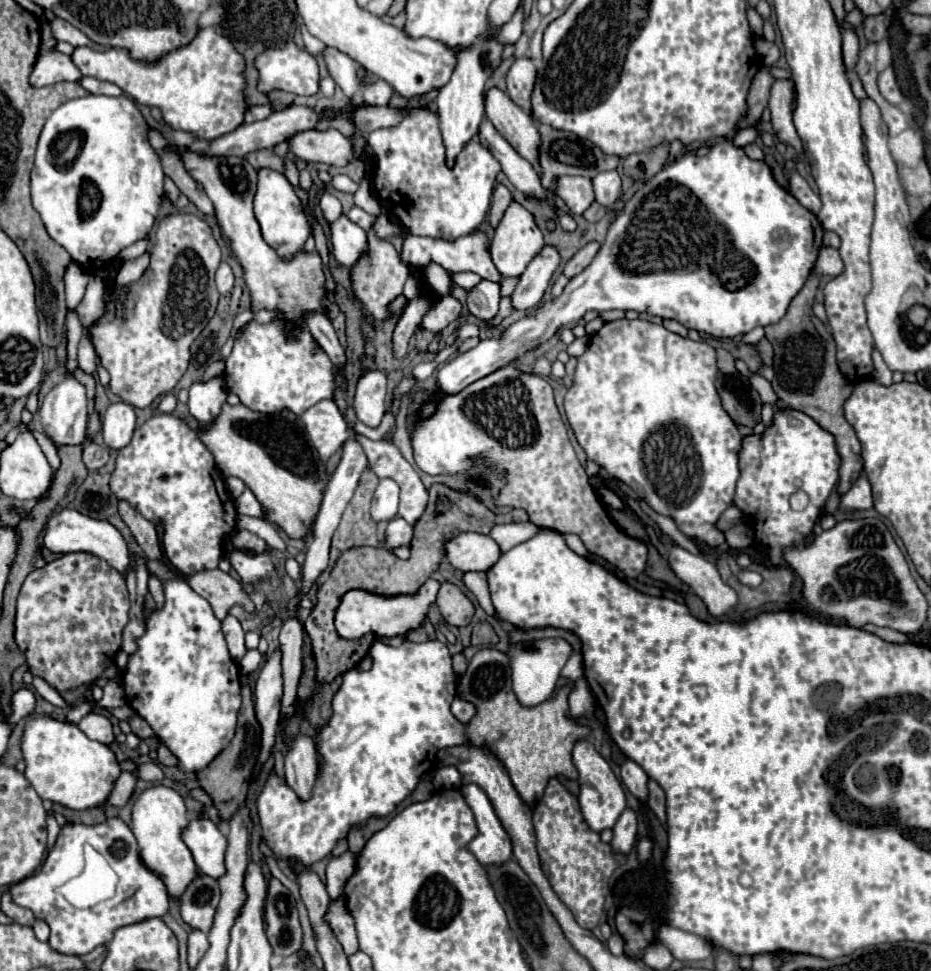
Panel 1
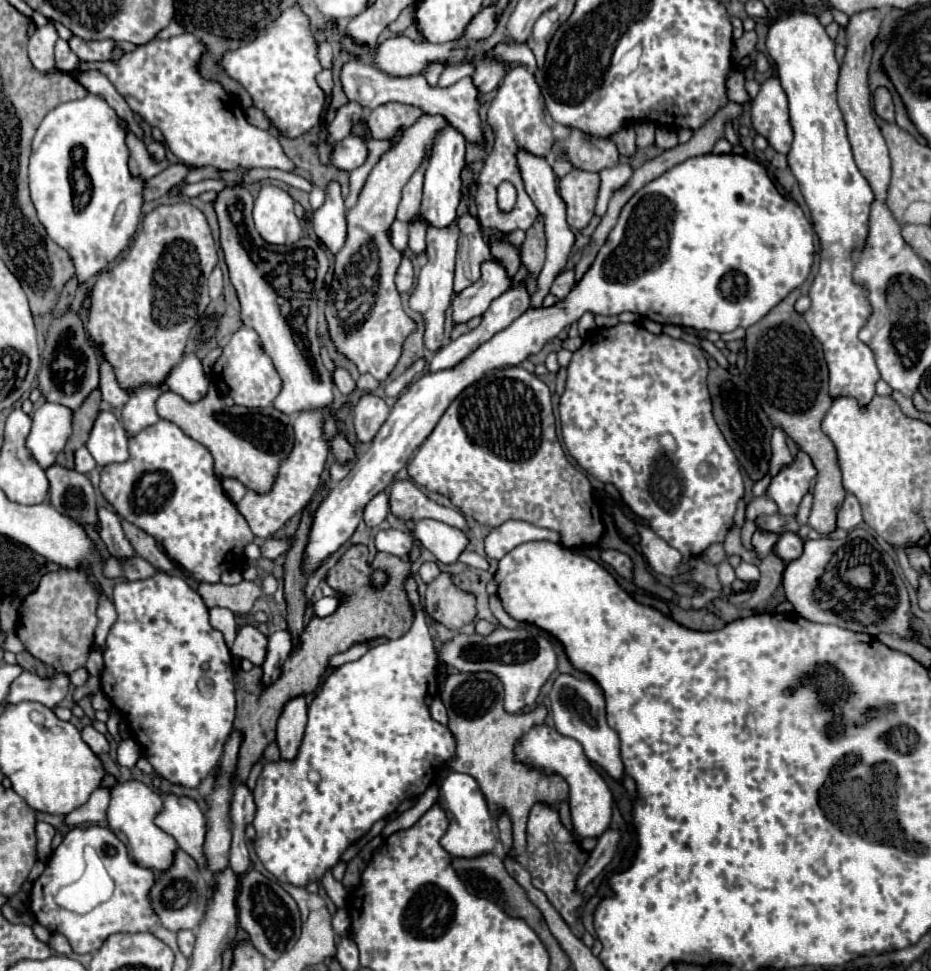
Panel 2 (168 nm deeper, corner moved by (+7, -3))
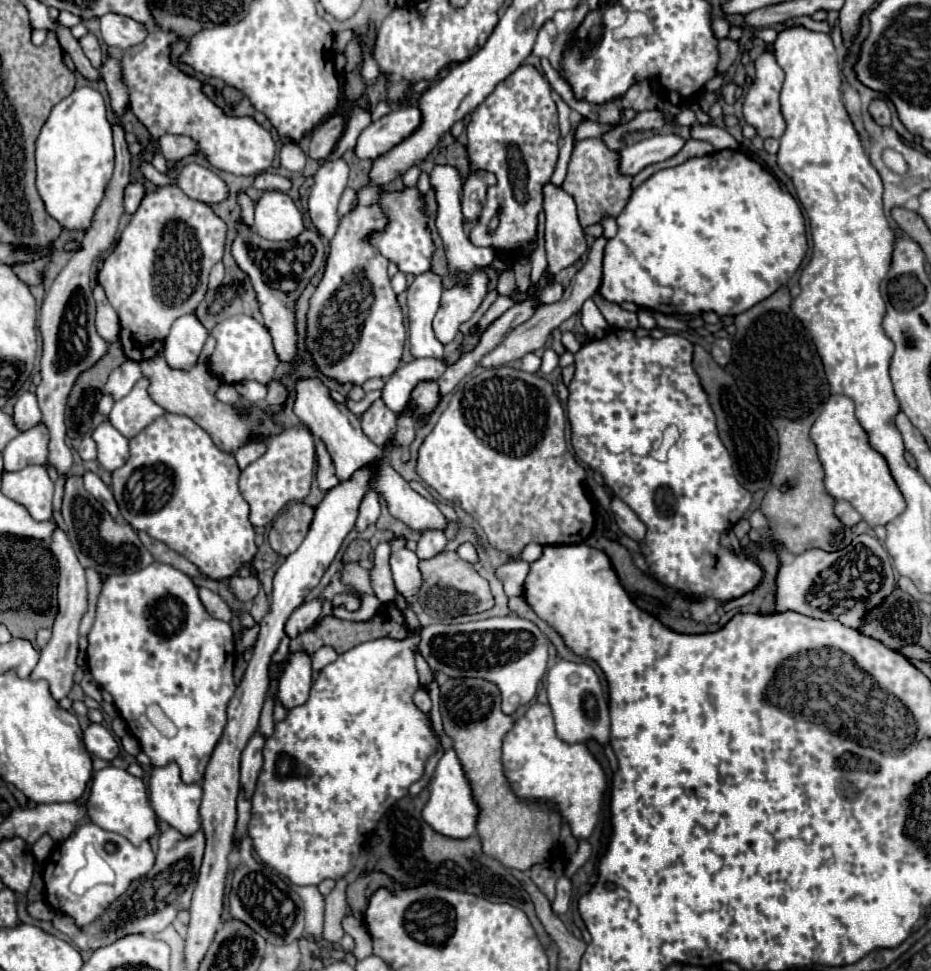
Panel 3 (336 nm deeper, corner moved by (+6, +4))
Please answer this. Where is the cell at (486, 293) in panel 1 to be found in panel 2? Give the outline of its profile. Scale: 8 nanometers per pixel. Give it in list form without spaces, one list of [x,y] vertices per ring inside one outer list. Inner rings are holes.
[[[471,215],[459,219],[459,249],[457,249],[457,267],[455,267],[455,293],[471,287],[481,277],[481,263],[494,259],[487,243],[481,237],[479,223]]]

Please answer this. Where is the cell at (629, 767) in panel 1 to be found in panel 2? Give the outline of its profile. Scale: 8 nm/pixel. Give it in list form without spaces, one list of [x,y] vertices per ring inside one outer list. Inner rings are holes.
[[[559,675],[551,689],[551,711],[553,711],[555,727],[561,735],[577,739],[583,745],[585,755],[593,763],[601,765],[613,779],[623,781],[625,767],[619,757],[619,737],[605,721],[603,691],[593,679],[575,679],[571,675]]]

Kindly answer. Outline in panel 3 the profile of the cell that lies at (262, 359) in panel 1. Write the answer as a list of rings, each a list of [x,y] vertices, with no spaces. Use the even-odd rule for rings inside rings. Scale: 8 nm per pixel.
[[[238,314],[222,320],[210,330],[210,336],[216,340],[216,348],[210,356],[210,370],[226,384],[236,384],[240,380],[258,380],[260,384],[268,384],[274,378],[274,370],[278,366],[278,356],[274,352],[272,336],[264,324],[254,320],[252,316]]]

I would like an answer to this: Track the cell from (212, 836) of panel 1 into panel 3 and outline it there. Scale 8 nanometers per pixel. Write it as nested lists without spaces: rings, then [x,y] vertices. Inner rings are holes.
[[[170,762],[166,766],[154,766],[150,772],[150,782],[148,782],[148,796],[150,804],[156,812],[156,816],[170,824],[172,828],[178,828],[184,836],[192,836],[200,828],[200,802],[202,802],[202,788],[198,784],[184,784],[180,778],[180,768],[178,764]]]

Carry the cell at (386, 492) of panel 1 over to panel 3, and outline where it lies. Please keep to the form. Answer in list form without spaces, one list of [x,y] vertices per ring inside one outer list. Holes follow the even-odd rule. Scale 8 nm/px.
[[[366,492],[362,502],[360,502],[360,508],[358,508],[358,520],[356,520],[356,530],[358,532],[364,532],[366,526],[374,524],[380,516],[380,502],[378,502],[378,496],[374,496],[374,492]]]

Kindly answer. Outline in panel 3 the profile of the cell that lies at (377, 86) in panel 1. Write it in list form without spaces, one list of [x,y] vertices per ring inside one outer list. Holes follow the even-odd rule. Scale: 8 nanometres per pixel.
[[[340,114],[332,116],[330,120],[326,120],[324,124],[320,124],[314,132],[312,132],[312,140],[310,140],[310,148],[308,148],[308,156],[312,160],[324,160],[336,146],[338,138],[344,132],[344,118]]]

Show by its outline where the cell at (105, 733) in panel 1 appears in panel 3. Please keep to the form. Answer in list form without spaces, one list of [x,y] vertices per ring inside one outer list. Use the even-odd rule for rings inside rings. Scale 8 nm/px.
[[[102,724],[88,726],[88,730],[84,732],[84,744],[92,756],[98,756],[106,762],[112,762],[120,754],[116,738]]]

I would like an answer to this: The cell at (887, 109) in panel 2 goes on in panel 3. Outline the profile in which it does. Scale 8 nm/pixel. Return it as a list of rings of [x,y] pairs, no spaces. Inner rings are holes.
[[[874,100],[870,104],[868,112],[870,112],[870,116],[874,118],[874,122],[878,126],[890,126],[890,110],[888,110],[888,106],[886,106],[884,100]]]

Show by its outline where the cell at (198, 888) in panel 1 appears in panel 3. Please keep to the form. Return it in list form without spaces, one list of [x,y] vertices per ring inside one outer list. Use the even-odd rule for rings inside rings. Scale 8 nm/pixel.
[[[164,826],[158,838],[158,854],[154,868],[144,876],[130,884],[130,888],[108,906],[108,910],[98,916],[92,924],[78,926],[72,916],[58,914],[54,918],[54,926],[68,934],[72,942],[80,950],[98,950],[102,946],[108,946],[128,934],[156,934],[162,932],[168,924],[172,924],[174,916],[180,910],[190,908],[190,898],[198,880],[198,870],[204,856],[204,832],[198,830],[192,836],[180,834],[172,826]]]

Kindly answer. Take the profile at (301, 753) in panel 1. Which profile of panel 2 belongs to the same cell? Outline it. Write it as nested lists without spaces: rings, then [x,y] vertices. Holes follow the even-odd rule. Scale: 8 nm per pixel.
[[[295,697],[285,705],[285,711],[281,713],[281,719],[277,723],[277,745],[281,751],[281,759],[293,761],[301,739],[307,727],[307,703],[305,697]]]

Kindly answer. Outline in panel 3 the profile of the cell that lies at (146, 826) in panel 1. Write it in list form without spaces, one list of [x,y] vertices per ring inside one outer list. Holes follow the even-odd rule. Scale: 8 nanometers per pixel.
[[[106,766],[102,770],[96,770],[92,774],[92,786],[90,796],[82,804],[86,810],[86,816],[98,824],[102,830],[116,832],[126,836],[132,844],[140,844],[142,840],[148,840],[156,830],[156,816],[148,800],[148,790],[144,782],[132,774],[128,774],[124,768]]]

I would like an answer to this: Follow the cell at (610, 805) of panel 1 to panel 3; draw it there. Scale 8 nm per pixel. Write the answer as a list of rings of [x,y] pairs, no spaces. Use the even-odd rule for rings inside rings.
[[[532,704],[524,716],[514,720],[512,730],[502,740],[504,776],[518,800],[552,802],[570,824],[576,840],[586,840],[598,824],[604,792],[609,788],[606,775],[590,750],[582,744],[566,744],[554,734],[552,710],[548,704]]]

